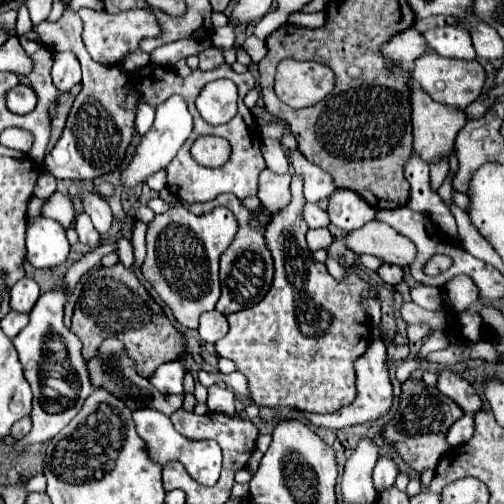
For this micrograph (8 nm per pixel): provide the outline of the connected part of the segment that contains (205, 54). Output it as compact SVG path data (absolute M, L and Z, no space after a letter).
M205 48L205 50L201 50L198 58L201 70L213 70L213 68L219 68L221 64L225 64L225 58L223 58L221 50L217 50L217 48Z

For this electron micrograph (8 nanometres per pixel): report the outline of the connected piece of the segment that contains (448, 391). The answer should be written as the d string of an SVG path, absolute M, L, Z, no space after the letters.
M439 368L437 372L437 390L455 400L465 414L475 414L483 406L475 388L465 378L447 368Z

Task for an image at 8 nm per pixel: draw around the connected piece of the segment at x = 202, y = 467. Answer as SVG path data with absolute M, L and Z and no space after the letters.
M139 408L133 412L133 420L137 424L137 434L147 442L151 458L157 460L159 464L167 464L169 460L179 460L187 472L191 474L193 480L197 480L199 484L205 486L213 486L219 480L219 472L221 472L221 448L217 442L213 440L201 440L201 442L193 442L183 438L171 424L169 416L151 410L151 408Z

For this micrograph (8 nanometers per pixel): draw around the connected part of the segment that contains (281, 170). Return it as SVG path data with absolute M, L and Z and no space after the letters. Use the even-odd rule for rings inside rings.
M269 138L263 140L261 152L263 152L263 158L265 158L269 170L273 170L277 174L285 174L287 172L287 168L289 168L289 156L283 150L283 146L281 146L279 140L269 140Z

